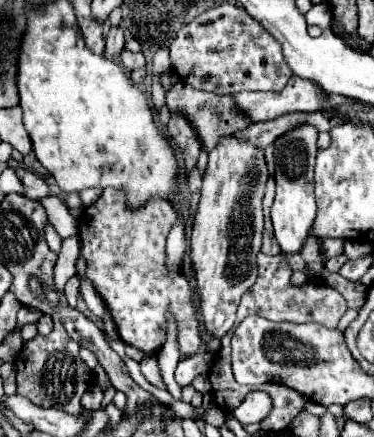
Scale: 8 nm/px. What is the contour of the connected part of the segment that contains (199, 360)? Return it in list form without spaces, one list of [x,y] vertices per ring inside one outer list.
[[[206,352],[204,354],[195,354],[193,356],[185,356],[179,360],[177,370],[175,370],[175,380],[179,386],[189,386],[193,382],[195,376],[209,373],[214,354]]]

